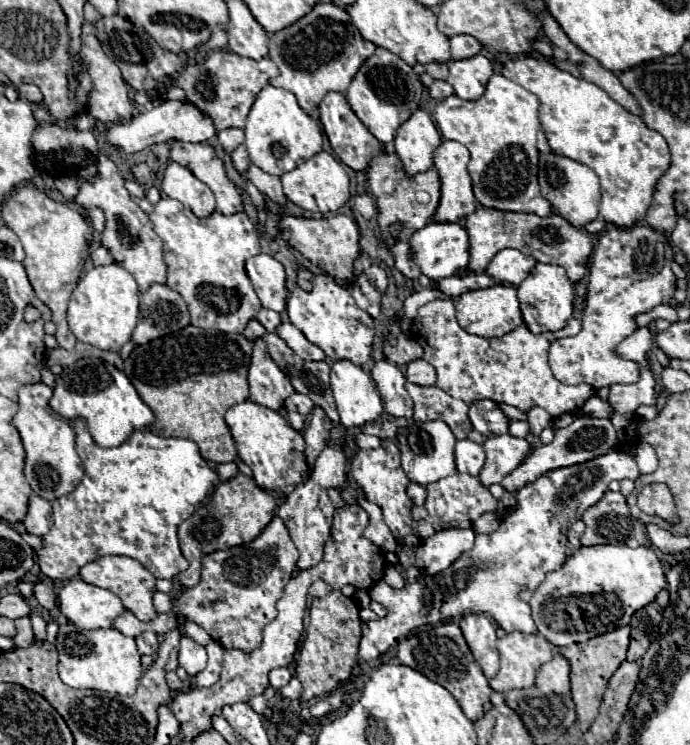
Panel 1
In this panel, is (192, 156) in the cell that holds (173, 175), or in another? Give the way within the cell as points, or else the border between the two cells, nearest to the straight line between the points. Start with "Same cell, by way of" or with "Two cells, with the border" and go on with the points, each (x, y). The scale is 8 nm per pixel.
Two cells, with the border (171, 161), (187, 166), (198, 180), (201, 180), (210, 187), (215, 196), (216, 211)

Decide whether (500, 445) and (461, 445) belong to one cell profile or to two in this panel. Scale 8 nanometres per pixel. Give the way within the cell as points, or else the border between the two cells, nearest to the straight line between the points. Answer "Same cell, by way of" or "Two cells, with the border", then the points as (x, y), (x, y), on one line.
Two cells, with the border (478, 476), (480, 475), (480, 472), (482, 471), (482, 468), (484, 467), (486, 461), (486, 451), (484, 450), (483, 444)

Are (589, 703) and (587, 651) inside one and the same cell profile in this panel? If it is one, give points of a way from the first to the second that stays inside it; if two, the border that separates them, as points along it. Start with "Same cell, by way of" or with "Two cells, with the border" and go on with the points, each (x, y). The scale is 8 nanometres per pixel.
Same cell, by way of (592, 662)

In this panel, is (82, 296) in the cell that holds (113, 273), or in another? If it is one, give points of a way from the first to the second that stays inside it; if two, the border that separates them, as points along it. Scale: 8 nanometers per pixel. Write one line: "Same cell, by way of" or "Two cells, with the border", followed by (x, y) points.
Same cell, by way of (97, 283), (78, 294)

